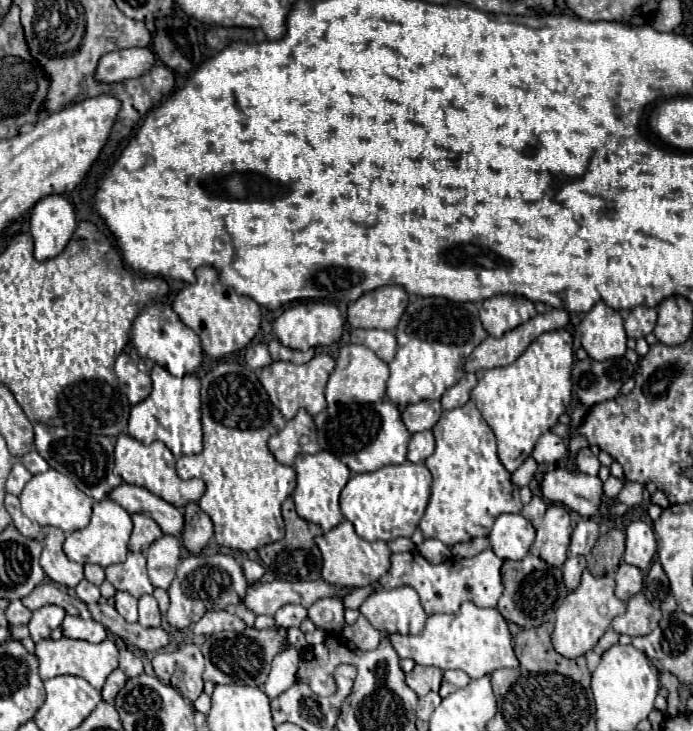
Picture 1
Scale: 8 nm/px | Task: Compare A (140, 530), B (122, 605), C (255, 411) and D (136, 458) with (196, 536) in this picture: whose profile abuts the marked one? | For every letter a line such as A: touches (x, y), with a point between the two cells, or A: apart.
A: apart
B: apart
C: touches (209, 517)
D: touches (188, 503)

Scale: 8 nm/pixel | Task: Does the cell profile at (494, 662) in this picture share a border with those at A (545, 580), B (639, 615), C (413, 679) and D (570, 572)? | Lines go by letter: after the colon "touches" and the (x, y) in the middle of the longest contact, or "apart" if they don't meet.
A: touches (501, 614)
B: apart
C: touches (429, 665)
D: apart

